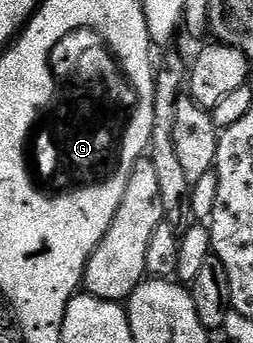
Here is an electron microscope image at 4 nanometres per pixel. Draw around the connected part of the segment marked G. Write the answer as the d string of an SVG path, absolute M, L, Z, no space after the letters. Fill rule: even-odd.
M74 25L70 33L62 33L50 49L46 49L46 73L50 73L50 101L34 113L34 121L30 121L30 129L26 129L26 137L22 137L22 169L26 169L26 181L30 181L30 189L38 193L38 197L46 197L46 201L62 201L62 197L74 197L74 193L86 193L86 189L98 189L98 185L106 185L106 181L114 181L118 177L118 169L122 169L122 153L126 153L126 137L130 137L130 125L134 125L134 117L138 117L138 105L142 105L142 93L138 93L138 85L134 85L134 77L130 77L130 69L126 69L126 61L118 57L118 49L110 45L110 37L102 33L102 29L94 29L94 25Z

